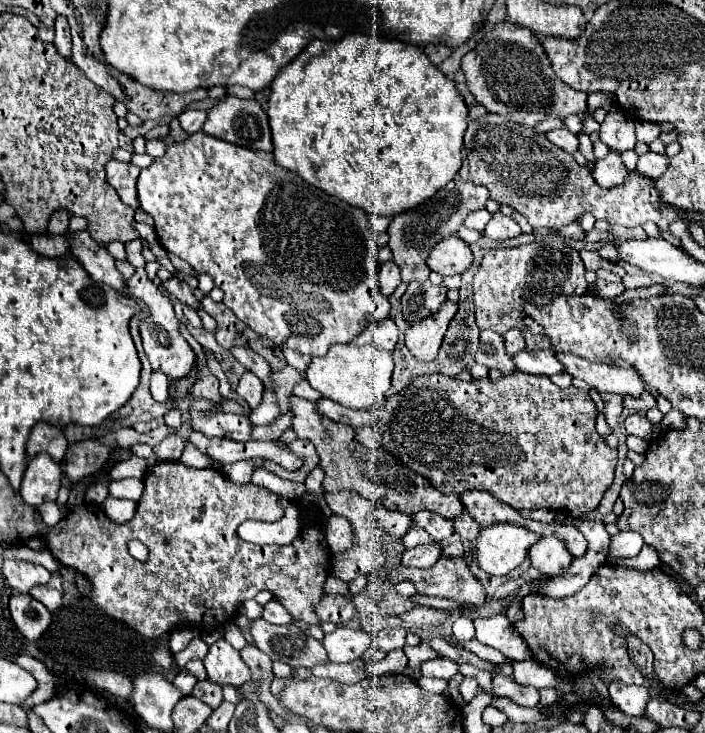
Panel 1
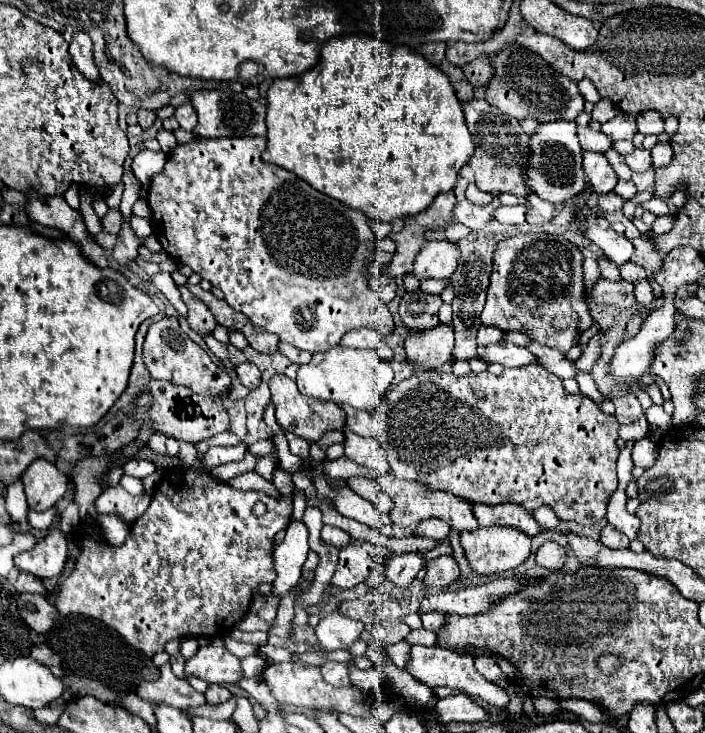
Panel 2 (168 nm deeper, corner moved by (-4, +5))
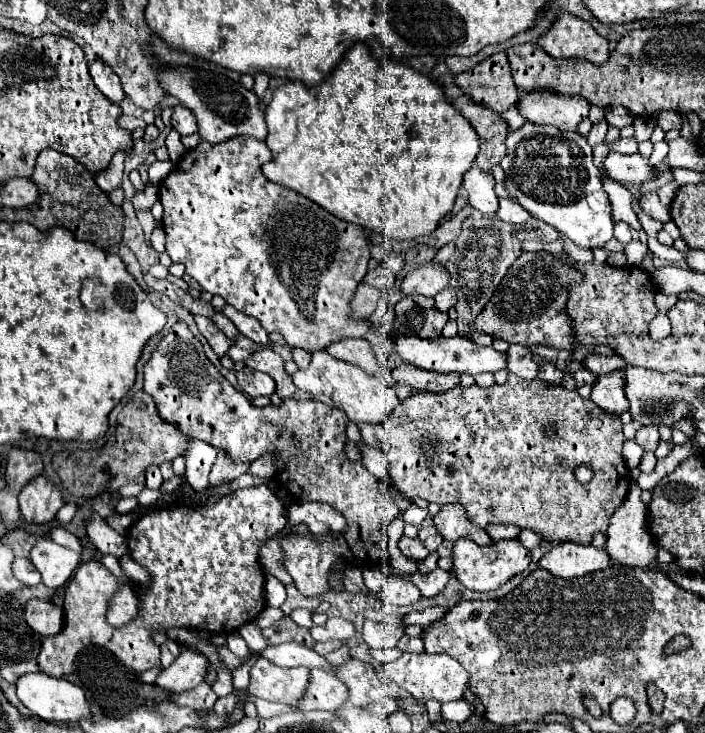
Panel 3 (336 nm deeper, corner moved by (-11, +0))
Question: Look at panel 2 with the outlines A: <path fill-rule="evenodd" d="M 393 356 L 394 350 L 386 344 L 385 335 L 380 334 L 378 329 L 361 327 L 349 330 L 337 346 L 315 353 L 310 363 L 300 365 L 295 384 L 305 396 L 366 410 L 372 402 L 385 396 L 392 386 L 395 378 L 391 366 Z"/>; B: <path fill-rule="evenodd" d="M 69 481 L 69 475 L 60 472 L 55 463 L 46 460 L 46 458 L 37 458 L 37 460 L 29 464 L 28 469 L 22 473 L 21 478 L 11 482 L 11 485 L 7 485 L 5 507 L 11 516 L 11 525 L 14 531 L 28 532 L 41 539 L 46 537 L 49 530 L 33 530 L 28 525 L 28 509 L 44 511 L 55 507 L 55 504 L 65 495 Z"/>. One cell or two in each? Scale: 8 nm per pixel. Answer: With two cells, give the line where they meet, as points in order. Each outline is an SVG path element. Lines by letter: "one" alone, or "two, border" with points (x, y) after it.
A: two, border (339, 344), (354, 348), (372, 349), (381, 358), (390, 360)
B: two, border (21, 478), (24, 497), (29, 508)

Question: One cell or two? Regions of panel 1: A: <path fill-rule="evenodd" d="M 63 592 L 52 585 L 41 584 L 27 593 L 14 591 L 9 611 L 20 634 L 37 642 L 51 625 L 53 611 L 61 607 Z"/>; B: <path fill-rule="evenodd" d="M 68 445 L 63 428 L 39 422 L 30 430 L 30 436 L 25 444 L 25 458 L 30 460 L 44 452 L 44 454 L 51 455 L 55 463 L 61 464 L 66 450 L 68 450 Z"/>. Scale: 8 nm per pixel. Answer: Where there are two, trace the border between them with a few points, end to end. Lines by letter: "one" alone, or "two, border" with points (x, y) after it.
A: two, border (26, 593), (39, 600), (52, 612)
B: one

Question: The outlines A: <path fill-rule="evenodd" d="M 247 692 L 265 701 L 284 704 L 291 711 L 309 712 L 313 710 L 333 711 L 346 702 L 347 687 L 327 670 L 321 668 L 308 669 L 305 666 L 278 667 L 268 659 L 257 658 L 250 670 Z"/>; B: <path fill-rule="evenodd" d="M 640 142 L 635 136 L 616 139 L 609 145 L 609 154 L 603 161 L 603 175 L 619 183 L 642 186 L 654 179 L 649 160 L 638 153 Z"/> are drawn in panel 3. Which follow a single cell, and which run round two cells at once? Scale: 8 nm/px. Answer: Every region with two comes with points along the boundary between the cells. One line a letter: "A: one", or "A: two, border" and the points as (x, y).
A: two, border (310, 669), (306, 689), (290, 708)
B: two, border (610, 150), (616, 150), (622, 154), (637, 152)

